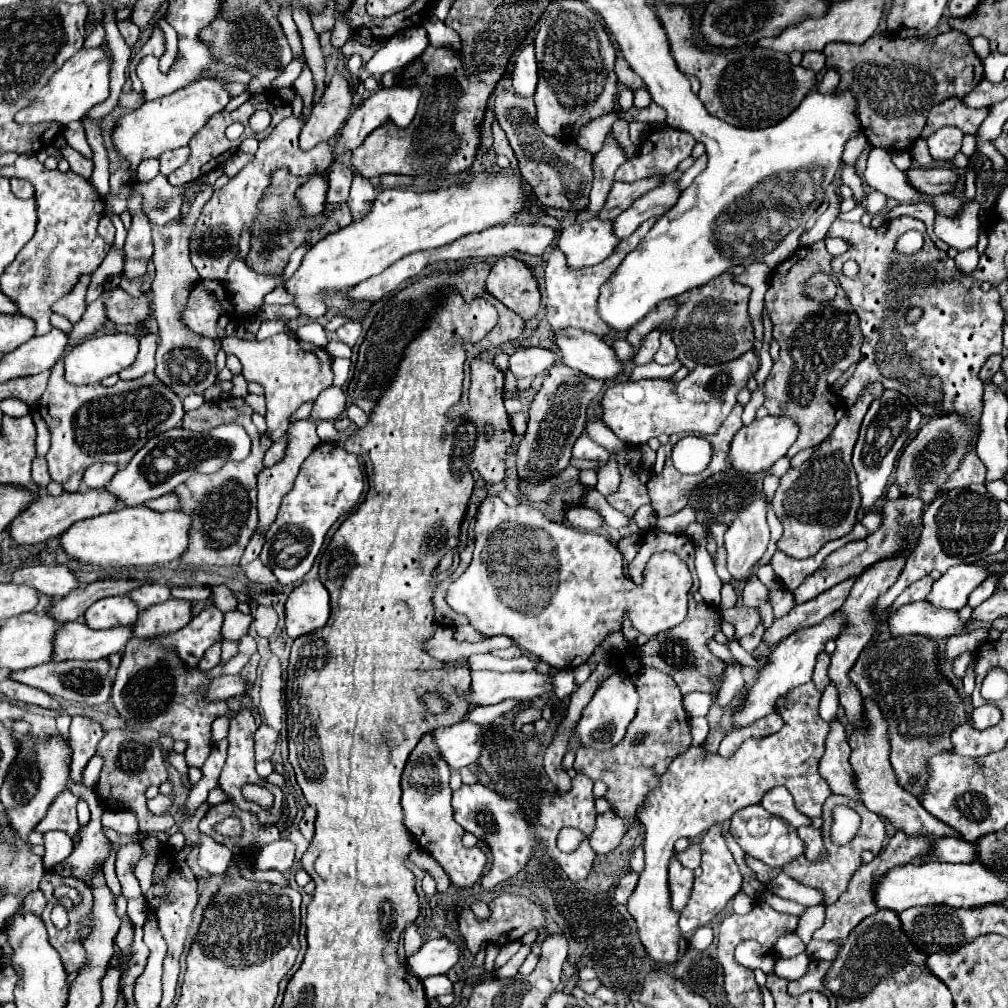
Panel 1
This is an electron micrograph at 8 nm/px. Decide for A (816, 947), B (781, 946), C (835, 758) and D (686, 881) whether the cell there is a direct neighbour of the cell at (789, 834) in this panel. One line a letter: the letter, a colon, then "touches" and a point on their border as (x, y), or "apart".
A: apart
B: apart
C: apart
D: apart

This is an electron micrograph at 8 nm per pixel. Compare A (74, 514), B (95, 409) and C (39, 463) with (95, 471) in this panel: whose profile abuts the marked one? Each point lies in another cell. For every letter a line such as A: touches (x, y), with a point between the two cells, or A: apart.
A: touches (93, 488)
B: touches (97, 463)
C: apart

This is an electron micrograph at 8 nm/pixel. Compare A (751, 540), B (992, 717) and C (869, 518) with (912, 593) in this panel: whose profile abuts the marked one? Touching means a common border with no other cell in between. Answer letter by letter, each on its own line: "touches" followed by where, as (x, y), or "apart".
A: apart
B: apart
C: apart

